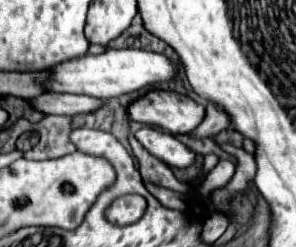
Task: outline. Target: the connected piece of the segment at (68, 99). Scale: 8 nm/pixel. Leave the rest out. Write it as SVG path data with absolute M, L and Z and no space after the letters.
M44 92L38 98L30 100L32 106L42 110L44 114L80 114L92 112L100 108L106 100L84 96L84 94L58 94L58 92Z

